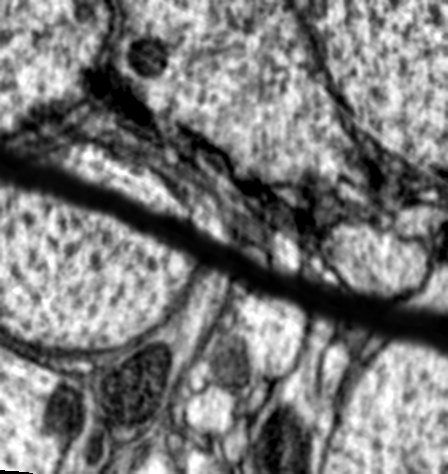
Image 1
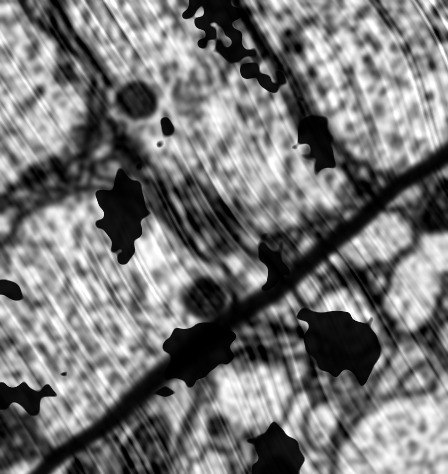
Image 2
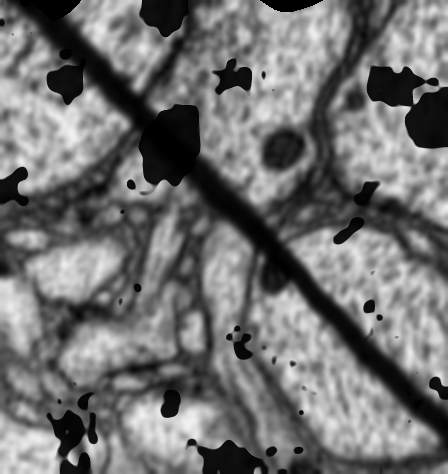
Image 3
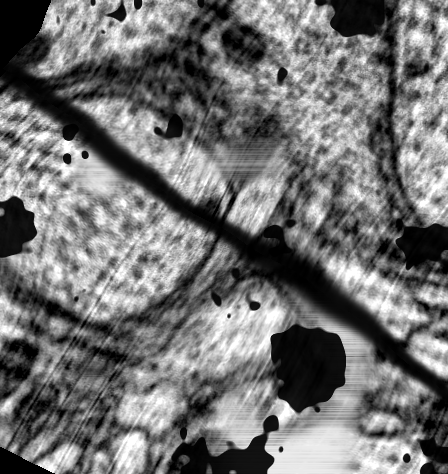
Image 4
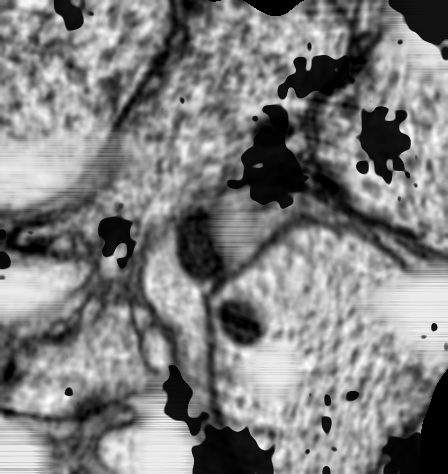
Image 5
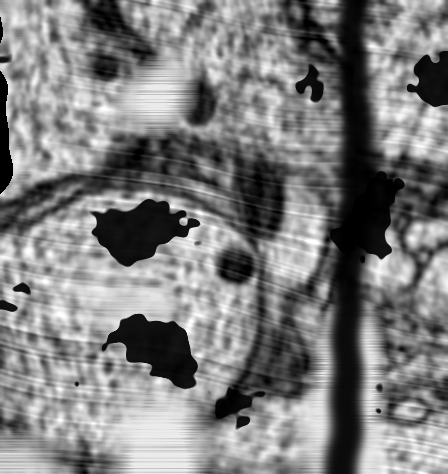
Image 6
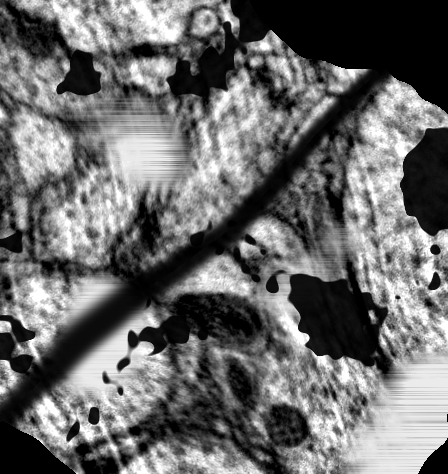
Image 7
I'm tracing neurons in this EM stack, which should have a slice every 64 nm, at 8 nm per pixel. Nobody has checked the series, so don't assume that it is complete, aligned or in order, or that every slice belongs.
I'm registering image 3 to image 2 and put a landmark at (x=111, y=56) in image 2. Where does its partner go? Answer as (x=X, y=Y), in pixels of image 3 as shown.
(x=308, y=99)

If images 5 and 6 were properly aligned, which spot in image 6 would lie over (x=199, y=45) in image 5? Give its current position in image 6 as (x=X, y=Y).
(x=273, y=10)

